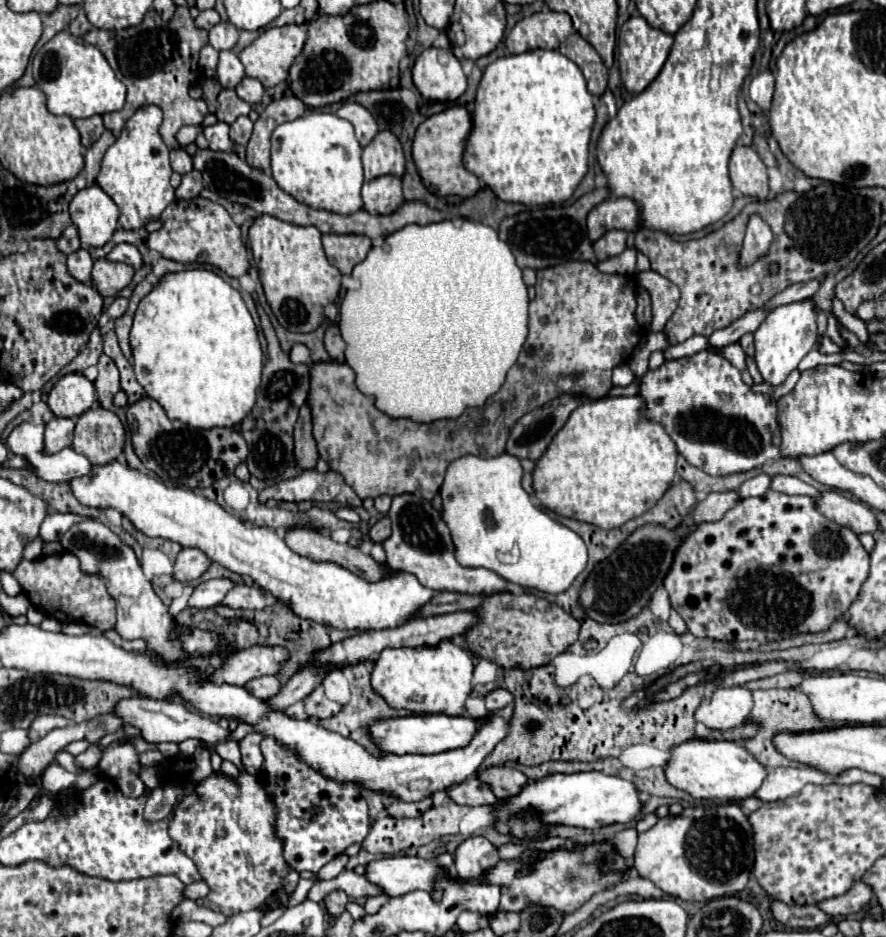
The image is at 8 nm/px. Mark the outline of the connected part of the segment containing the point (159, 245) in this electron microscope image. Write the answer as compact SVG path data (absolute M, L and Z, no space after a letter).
M196 197L190 201L172 201L160 215L162 227L156 233L150 233L146 239L148 249L160 253L166 259L178 261L178 263L208 263L220 271L224 271L228 277L242 277L248 273L248 253L242 243L240 227L234 223L230 213L208 199Z

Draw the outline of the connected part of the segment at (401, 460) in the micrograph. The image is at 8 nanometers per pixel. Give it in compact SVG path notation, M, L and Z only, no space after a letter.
M568 261L548 269L536 271L536 297L530 301L530 333L516 365L508 371L508 377L500 391L482 407L468 409L458 419L444 419L426 425L418 425L410 419L392 419L380 413L372 397L362 395L354 385L354 371L342 363L314 363L310 371L310 395L308 403L312 407L314 439L318 443L320 457L328 461L330 471L336 471L344 481L358 493L360 499L378 495L400 495L416 493L430 501L442 487L446 467L462 455L498 457L504 453L508 433L512 425L528 411L542 407L544 403L556 399L562 393L586 393L588 397L602 399L612 389L610 373L616 365L624 363L622 353L634 351L642 341L644 329L638 325L636 317L636 285L632 277L610 275L596 269L596 265L584 261Z

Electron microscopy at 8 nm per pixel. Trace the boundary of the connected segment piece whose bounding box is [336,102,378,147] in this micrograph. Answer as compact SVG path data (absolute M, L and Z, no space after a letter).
M344 102L336 115L342 119L348 119L354 125L356 137L362 147L368 145L374 139L374 135L378 133L378 123L368 113L368 109L364 109L360 103Z

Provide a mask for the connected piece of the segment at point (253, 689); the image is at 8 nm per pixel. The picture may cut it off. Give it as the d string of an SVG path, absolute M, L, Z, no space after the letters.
M258 677L248 681L246 689L260 699L272 699L282 689L282 683L278 681L278 677Z

